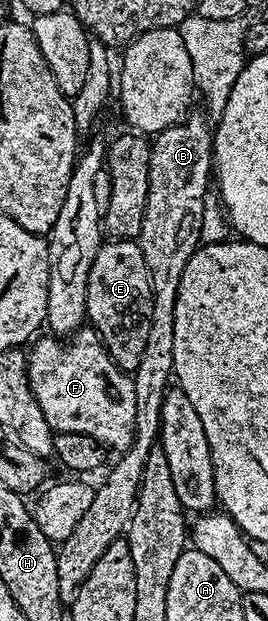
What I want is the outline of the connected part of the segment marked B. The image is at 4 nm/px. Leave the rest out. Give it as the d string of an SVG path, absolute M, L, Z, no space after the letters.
M189 115L185 120L178 122L177 125L171 126L167 130L156 134L152 138L151 146L149 148L149 187L147 191L147 203L145 204L145 214L143 215L143 223L141 224L141 231L139 234L139 244L142 249L144 262L147 263L147 271L151 275L151 287L153 288L153 314L151 315L151 331L147 331L147 345L143 348L143 357L139 360L139 365L136 370L131 373L133 379L133 386L135 387L135 435L133 442L129 449L124 450L120 454L121 457L113 466L108 466L109 474L105 477L105 485L97 485L93 490L93 498L91 499L91 507L87 507L87 511L83 515L83 519L79 519L79 523L75 523L75 531L71 531L71 535L66 541L60 542L57 549L57 570L59 571L59 595L61 600L66 603L71 603L76 599L77 592L81 584L87 579L87 575L91 575L91 571L95 567L95 563L99 563L99 559L103 555L103 551L107 551L107 547L111 547L113 541L118 540L126 532L129 524L132 521L133 512L136 510L137 496L140 495L140 483L143 479L144 467L147 464L147 457L151 452L151 447L158 444L161 435L161 416L163 415L163 399L165 398L165 390L170 388L171 382L174 380L173 364L175 363L175 307L177 303L177 296L179 295L179 285L183 279L183 273L187 267L187 263L191 259L191 255L201 245L201 228L203 227L203 207L205 206L205 198L210 196L211 189L209 189L209 181L211 185L211 174L215 169L215 162L213 159L213 134L214 130L211 128L211 121L208 116L195 117Z

